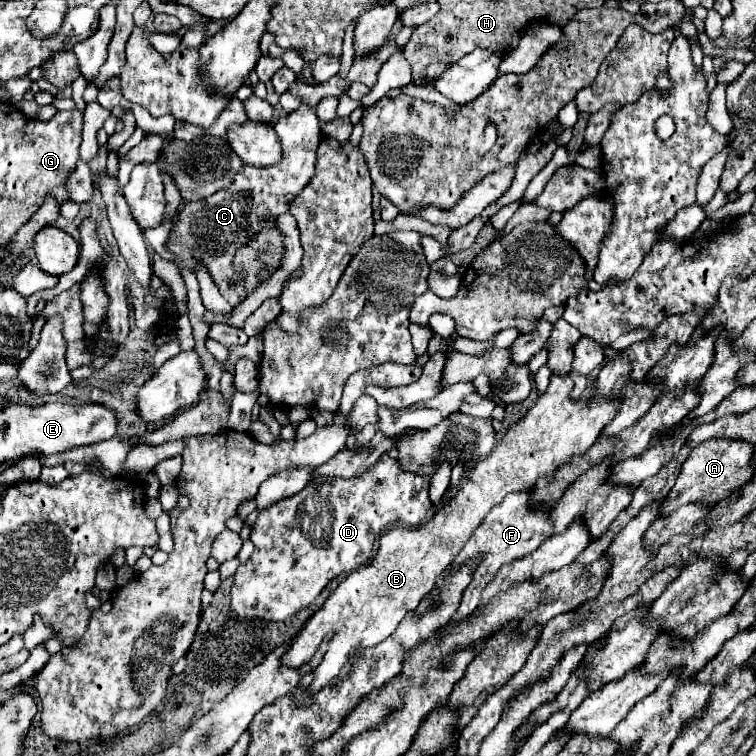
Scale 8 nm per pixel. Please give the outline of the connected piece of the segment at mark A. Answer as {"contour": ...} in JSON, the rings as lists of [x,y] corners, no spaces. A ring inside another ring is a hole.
{"contour":[[[709,438],[709,440],[701,442],[691,452],[691,456],[683,462],[677,482],[667,496],[667,502],[673,502],[673,506],[683,506],[683,504],[691,504],[691,502],[715,504],[715,502],[723,500],[725,496],[729,496],[733,490],[739,488],[739,484],[737,484],[739,478],[743,478],[747,482],[747,478],[755,472],[753,452],[755,452],[755,444],[743,442],[743,440]]]}

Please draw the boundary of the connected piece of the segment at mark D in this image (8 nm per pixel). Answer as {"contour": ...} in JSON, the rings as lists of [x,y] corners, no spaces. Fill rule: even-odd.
{"contour":[[[383,454],[359,476],[349,480],[315,476],[299,494],[279,500],[271,508],[263,510],[251,532],[255,552],[237,568],[233,576],[235,580],[231,586],[231,606],[235,614],[241,618],[285,620],[301,608],[309,606],[341,572],[353,572],[371,562],[375,554],[375,538],[379,540],[383,530],[395,524],[419,526],[429,516],[429,510],[433,508],[433,502],[429,500],[429,484],[431,476],[403,474],[395,466],[395,458]]]}

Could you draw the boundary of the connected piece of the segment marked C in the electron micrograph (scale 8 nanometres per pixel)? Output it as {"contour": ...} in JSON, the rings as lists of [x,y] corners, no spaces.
{"contour":[[[299,108],[293,114],[279,116],[275,122],[275,132],[281,142],[281,162],[263,170],[243,164],[243,168],[235,174],[233,182],[227,188],[211,194],[209,198],[187,202],[185,208],[179,210],[179,220],[167,238],[167,250],[177,256],[175,266],[179,268],[179,272],[183,268],[195,270],[195,260],[201,260],[219,292],[233,308],[247,298],[243,280],[233,268],[235,252],[255,236],[265,218],[277,220],[281,214],[285,214],[293,198],[303,190],[303,186],[307,186],[307,182],[315,174],[315,150],[321,142],[321,126],[319,118],[315,116],[315,108]]]}

